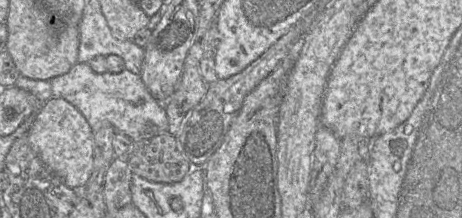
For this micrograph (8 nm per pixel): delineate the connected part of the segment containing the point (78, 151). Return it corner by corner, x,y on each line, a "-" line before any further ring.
52,97
44,102
32,118
28,132
31,149
44,165
73,190
83,188
94,166
94,132
80,111
65,99

